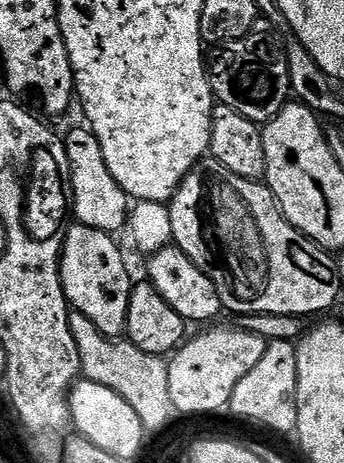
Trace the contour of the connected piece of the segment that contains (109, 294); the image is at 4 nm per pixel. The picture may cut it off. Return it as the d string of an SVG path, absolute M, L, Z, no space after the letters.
M79 223L65 228L60 250L60 282L64 297L75 312L86 315L102 335L116 339L125 332L124 319L134 278L124 266L124 257L115 245L113 234Z

